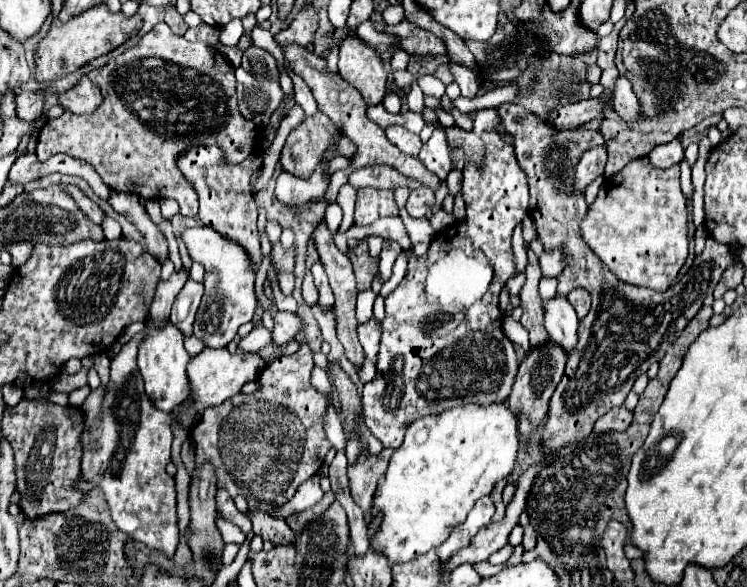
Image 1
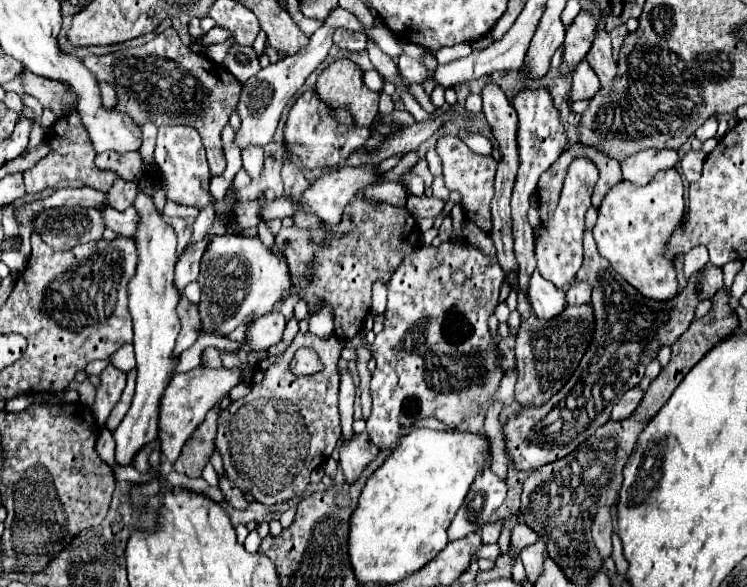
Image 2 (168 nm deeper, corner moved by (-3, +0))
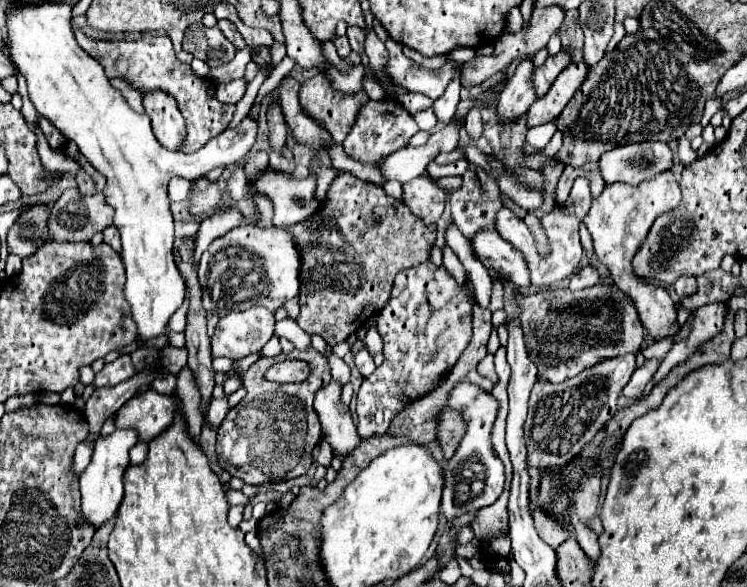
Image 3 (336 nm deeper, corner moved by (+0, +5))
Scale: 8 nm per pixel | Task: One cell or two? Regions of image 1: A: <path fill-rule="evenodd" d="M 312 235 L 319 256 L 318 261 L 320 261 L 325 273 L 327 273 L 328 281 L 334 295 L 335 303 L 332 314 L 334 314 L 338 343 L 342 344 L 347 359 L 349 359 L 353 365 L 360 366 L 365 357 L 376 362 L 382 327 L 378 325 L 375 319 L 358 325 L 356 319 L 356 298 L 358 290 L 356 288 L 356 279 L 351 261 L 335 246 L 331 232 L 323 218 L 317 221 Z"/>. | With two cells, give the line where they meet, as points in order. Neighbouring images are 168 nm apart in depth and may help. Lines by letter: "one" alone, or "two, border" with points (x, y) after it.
A: two, border (358, 325), (356, 330), (357, 340), (366, 356)

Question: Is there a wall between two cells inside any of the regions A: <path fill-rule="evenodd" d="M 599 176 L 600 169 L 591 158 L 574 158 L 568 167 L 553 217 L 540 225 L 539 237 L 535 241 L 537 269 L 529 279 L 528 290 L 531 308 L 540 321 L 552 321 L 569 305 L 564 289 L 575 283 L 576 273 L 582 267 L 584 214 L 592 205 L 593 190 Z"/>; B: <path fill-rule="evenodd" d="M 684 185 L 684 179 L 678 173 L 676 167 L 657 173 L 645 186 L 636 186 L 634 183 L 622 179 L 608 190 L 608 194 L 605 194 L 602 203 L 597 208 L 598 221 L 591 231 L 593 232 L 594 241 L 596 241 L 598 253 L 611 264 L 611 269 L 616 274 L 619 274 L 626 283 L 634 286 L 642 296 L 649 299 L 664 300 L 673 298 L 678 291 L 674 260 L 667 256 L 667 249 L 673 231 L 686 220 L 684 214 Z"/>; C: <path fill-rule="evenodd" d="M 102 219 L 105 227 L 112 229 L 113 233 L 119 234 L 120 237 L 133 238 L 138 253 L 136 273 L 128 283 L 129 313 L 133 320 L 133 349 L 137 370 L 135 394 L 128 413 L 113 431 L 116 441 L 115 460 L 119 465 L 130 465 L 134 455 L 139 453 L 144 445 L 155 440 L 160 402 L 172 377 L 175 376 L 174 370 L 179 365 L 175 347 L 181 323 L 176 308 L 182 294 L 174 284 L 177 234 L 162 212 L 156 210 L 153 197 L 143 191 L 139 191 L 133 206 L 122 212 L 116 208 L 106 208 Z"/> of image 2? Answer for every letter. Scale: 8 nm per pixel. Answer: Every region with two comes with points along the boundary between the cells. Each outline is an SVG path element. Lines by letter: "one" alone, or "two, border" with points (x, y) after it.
A: two, border (537, 269), (544, 278), (563, 290)
B: one
C: two, border (133, 206), (140, 219), (133, 237)

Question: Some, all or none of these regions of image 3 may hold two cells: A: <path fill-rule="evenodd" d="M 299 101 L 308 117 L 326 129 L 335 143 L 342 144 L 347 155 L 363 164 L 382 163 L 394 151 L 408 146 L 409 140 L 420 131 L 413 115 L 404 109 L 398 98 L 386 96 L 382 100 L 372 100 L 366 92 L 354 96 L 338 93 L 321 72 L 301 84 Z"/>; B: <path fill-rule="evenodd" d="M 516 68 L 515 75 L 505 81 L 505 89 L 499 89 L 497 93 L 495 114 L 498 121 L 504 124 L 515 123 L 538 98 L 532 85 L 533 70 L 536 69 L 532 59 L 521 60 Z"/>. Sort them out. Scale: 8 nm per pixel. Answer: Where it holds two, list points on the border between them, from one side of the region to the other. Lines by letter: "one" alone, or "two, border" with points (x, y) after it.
A: two, border (368, 98), (360, 105), (342, 143)
B: one

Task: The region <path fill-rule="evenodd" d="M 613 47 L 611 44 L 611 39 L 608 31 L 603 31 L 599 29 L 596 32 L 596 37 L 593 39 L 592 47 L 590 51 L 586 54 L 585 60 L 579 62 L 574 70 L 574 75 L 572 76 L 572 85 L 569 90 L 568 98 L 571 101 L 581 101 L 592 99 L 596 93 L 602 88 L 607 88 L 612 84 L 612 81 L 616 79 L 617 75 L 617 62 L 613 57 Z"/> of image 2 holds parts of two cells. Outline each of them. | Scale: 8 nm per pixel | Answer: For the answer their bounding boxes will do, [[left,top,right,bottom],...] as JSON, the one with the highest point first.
[[586,29,617,88],[568,59,602,101]]

